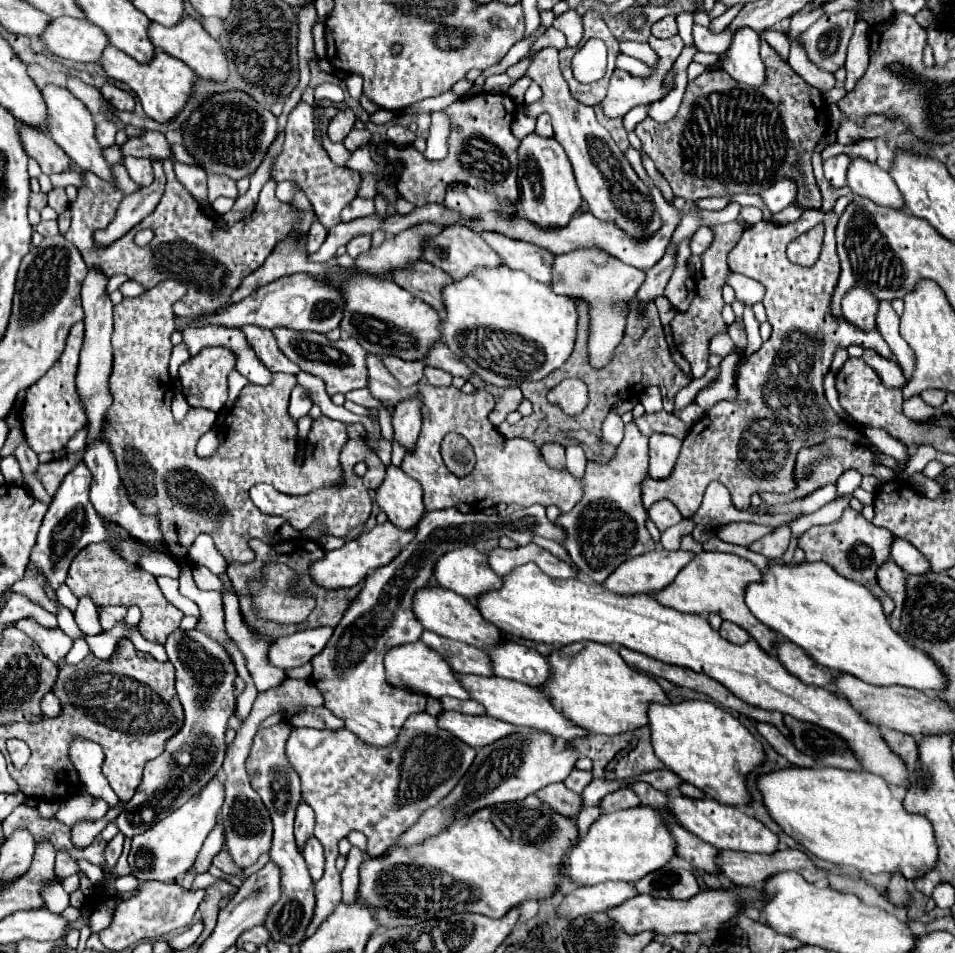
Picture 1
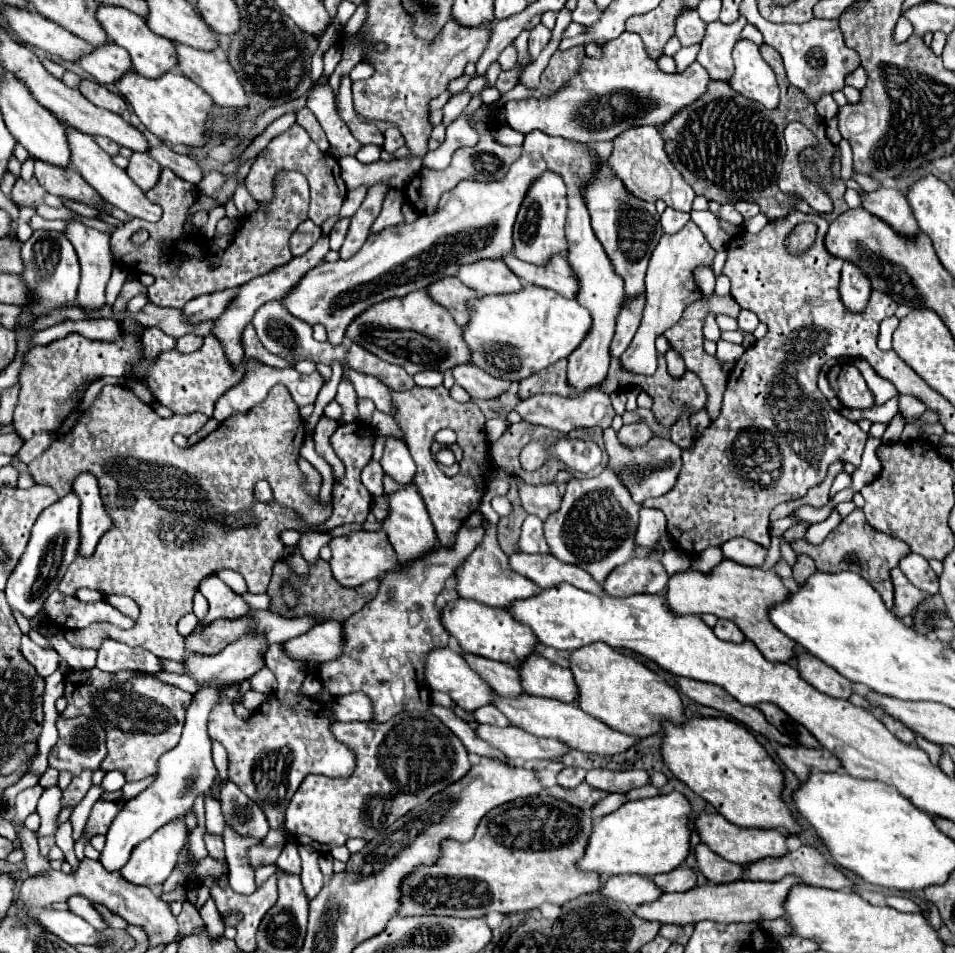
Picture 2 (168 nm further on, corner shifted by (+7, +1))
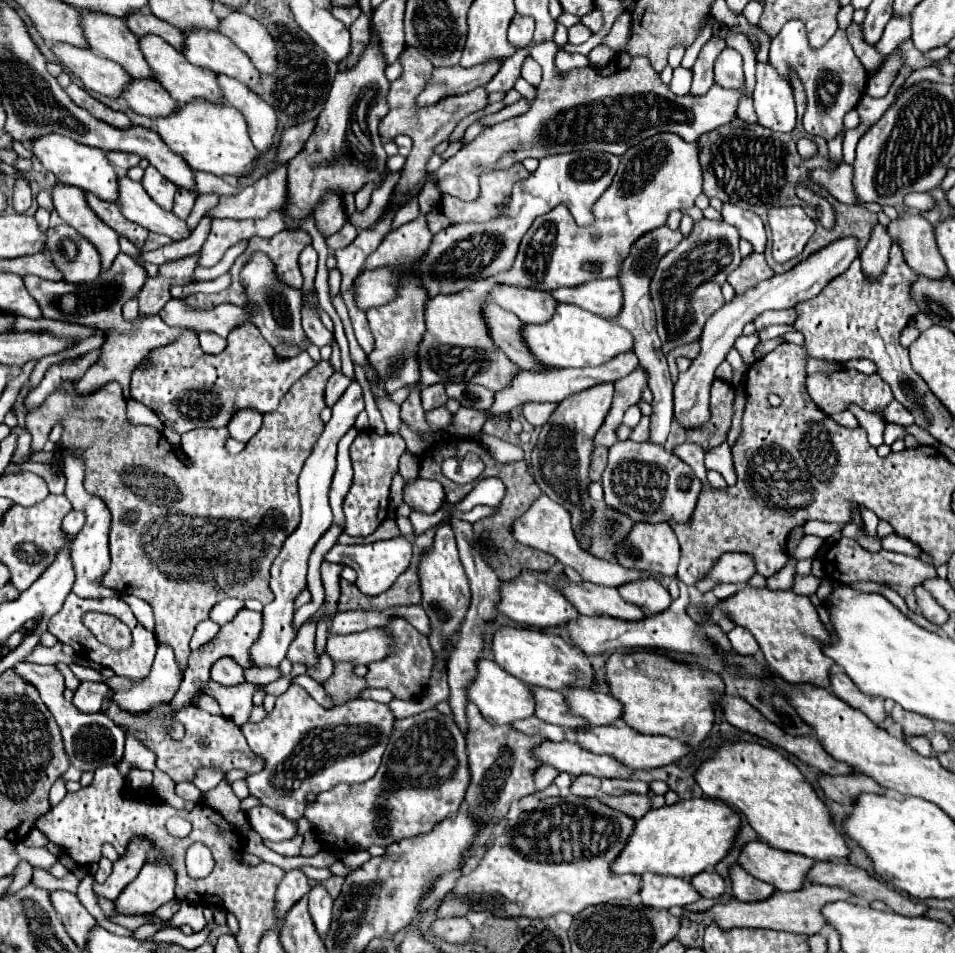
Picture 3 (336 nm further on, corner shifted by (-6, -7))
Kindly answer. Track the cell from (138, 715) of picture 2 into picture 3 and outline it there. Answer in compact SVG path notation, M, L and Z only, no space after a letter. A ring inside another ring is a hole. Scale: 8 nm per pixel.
M110 700L108 710L100 710L100 712L106 714L126 734L134 736L148 750L152 750L156 754L156 768L166 772L176 784L192 782L194 774L202 768L212 768L212 770L222 770L222 772L244 770L246 774L254 774L262 770L262 758L250 752L240 728L224 716L212 716L210 712L204 712L196 706L184 706L180 710L174 710L170 708L170 702L160 704L158 708L150 708L150 712L134 714L134 712L122 710L114 700ZM176 722L184 724L186 728L184 740L178 740L178 742L170 738L170 728Z

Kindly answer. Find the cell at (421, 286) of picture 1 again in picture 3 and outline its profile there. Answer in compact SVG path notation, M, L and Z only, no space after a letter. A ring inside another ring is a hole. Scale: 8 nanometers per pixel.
M494 302L482 304L482 318L486 322L488 334L492 342L514 362L520 370L534 370L534 360L526 356L526 348L522 348L522 340L518 340L518 316L500 308Z

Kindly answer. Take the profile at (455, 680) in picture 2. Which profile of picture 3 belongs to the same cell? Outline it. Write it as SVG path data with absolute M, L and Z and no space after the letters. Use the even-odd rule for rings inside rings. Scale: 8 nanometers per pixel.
M486 658L476 662L476 676L466 686L466 696L480 708L482 716L490 724L512 724L514 720L522 720L534 714L534 698L530 696L530 686L520 682L512 674L506 674L496 662Z

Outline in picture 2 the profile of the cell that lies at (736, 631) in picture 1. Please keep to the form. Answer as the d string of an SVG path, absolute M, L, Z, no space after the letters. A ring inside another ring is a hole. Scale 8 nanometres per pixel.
M717 620L717 626L713 628L713 632L721 640L729 640L729 642L735 642L735 644L745 642L743 632L731 620Z

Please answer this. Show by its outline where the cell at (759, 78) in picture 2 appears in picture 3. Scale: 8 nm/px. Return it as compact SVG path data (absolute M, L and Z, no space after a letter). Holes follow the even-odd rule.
M758 62L756 66L754 108L762 126L778 132L792 132L796 122L792 88L770 62Z

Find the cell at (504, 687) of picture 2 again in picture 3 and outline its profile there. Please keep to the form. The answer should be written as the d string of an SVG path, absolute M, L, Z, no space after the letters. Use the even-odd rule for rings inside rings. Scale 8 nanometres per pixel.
M532 686L532 696L536 700L536 708L534 708L534 716L538 716L544 722L562 726L562 728L580 728L580 726L588 726L586 720L582 720L580 716L574 716L564 702L562 692L556 690L548 690L548 688L540 688L540 686Z

